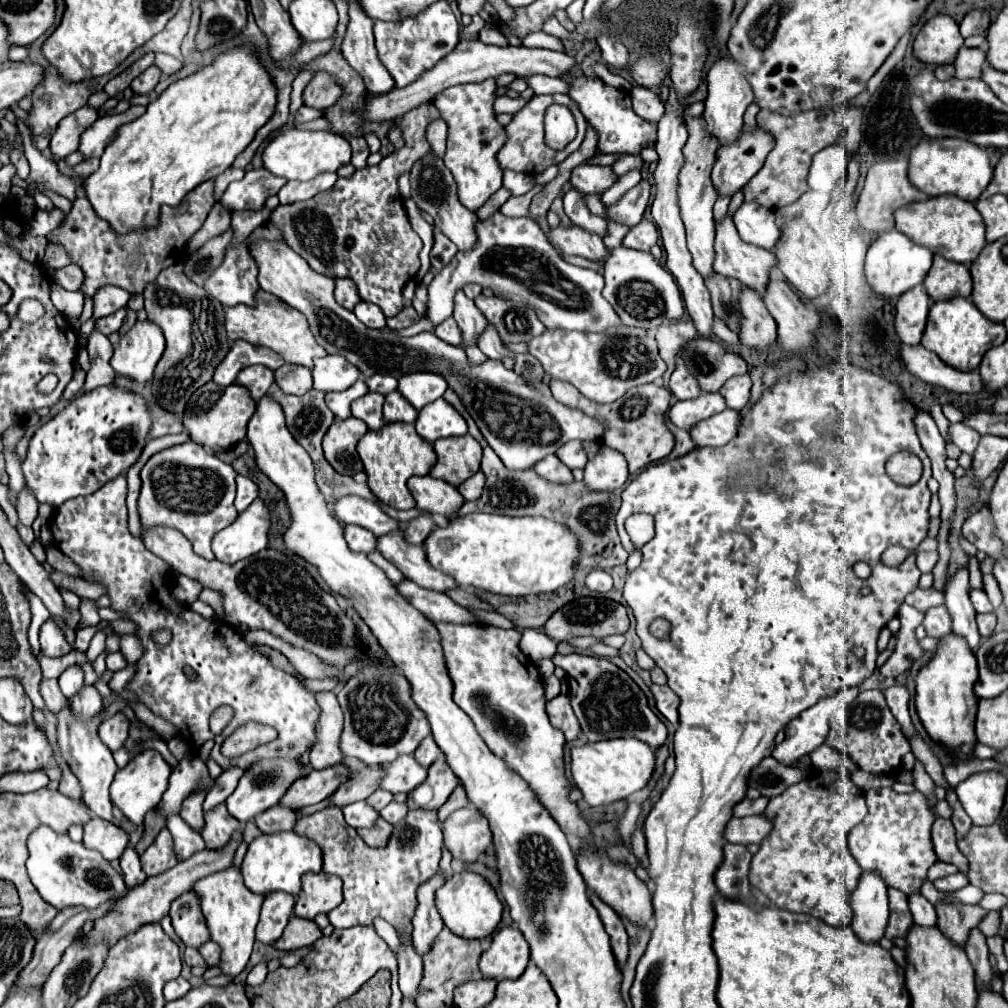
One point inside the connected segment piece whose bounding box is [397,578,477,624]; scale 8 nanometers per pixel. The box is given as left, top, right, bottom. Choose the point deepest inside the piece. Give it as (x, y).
(435, 605)

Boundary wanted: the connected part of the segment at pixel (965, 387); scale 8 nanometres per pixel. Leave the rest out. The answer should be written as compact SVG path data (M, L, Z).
M903 344L901 358L913 376L917 376L929 384L937 384L937 386L943 386L943 388L959 392L959 394L979 394L985 390L985 384L977 370L973 370L973 372L955 370L949 364L945 364L937 354L929 352L923 346L911 348L911 346Z

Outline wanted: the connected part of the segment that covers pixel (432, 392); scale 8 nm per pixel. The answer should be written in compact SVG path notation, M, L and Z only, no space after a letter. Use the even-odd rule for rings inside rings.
M413 372L399 380L397 388L405 400L409 400L417 410L427 406L429 402L443 396L447 390L447 382L443 376L435 372Z

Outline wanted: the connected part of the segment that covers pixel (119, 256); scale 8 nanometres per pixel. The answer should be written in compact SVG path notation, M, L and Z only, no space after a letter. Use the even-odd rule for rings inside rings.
M211 180L195 188L195 192L191 192L191 196L187 196L187 200L179 204L179 208L163 208L159 216L159 228L153 228L151 232L133 232L131 236L115 236L115 232L111 232L111 225L94 213L87 198L78 195L65 222L59 228L51 230L47 238L55 238L57 242L61 242L71 254L73 262L83 270L83 296L93 296L101 286L107 284L125 288L131 294L141 294L147 282L155 280L155 276L163 268L175 264L181 258L187 240L203 226L213 204L215 182Z

